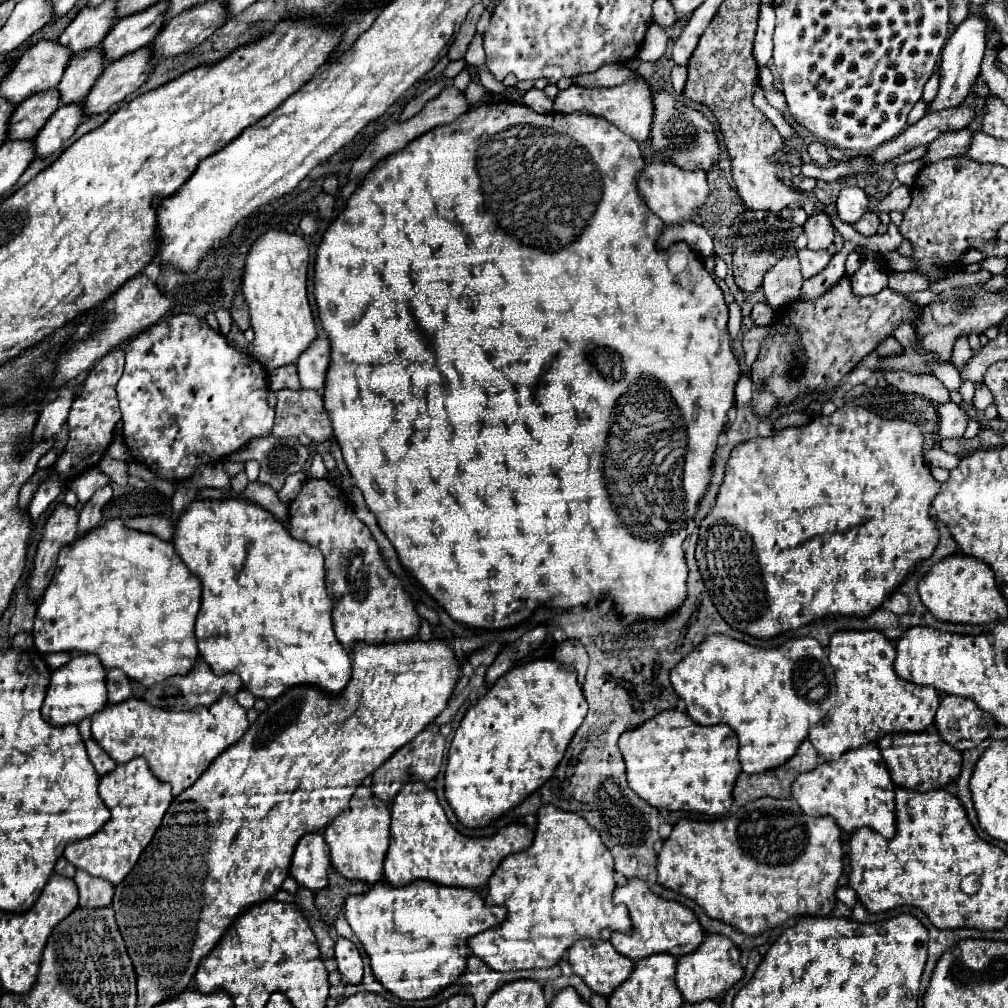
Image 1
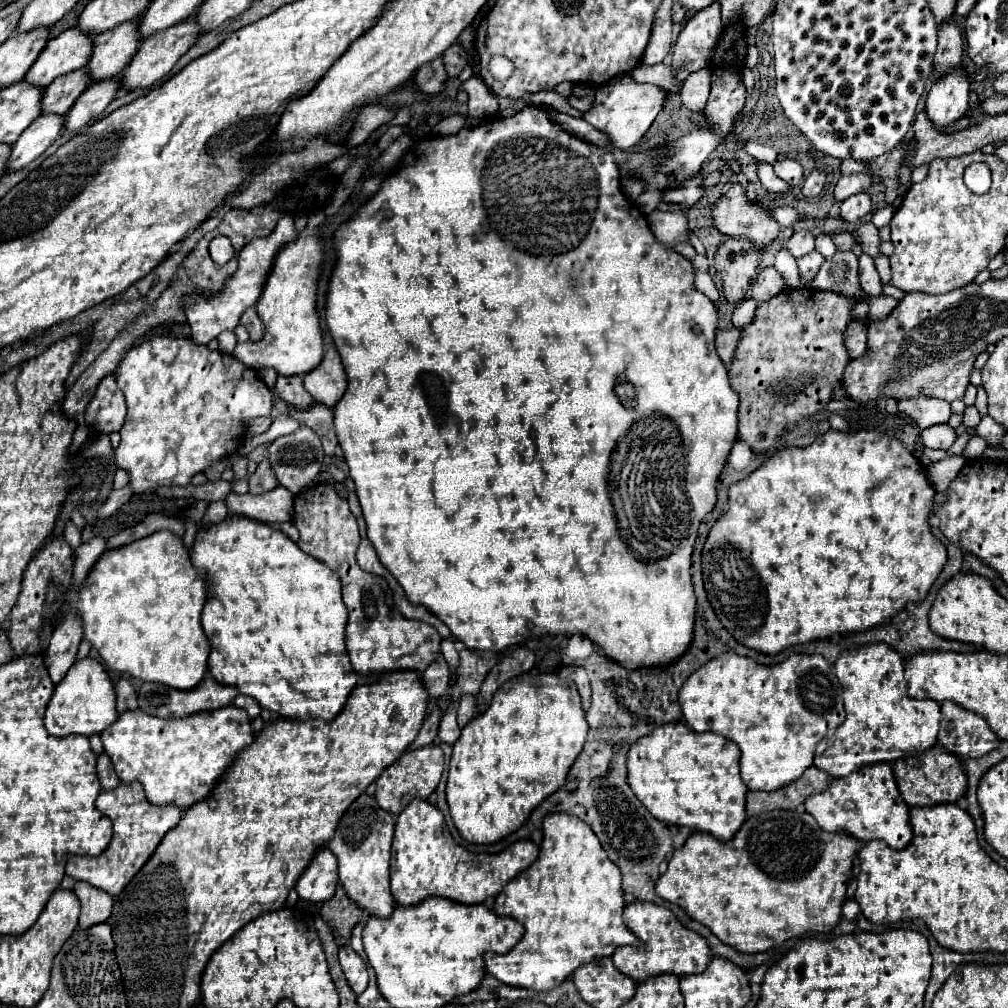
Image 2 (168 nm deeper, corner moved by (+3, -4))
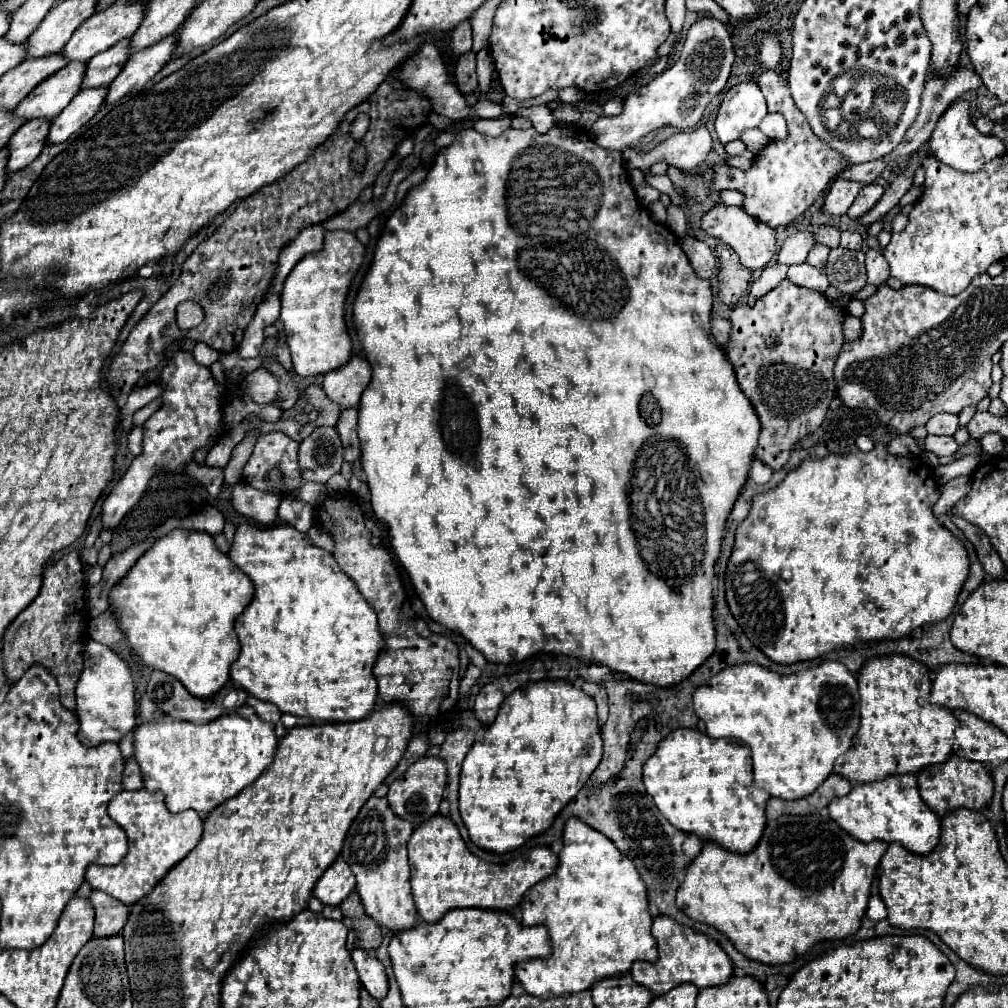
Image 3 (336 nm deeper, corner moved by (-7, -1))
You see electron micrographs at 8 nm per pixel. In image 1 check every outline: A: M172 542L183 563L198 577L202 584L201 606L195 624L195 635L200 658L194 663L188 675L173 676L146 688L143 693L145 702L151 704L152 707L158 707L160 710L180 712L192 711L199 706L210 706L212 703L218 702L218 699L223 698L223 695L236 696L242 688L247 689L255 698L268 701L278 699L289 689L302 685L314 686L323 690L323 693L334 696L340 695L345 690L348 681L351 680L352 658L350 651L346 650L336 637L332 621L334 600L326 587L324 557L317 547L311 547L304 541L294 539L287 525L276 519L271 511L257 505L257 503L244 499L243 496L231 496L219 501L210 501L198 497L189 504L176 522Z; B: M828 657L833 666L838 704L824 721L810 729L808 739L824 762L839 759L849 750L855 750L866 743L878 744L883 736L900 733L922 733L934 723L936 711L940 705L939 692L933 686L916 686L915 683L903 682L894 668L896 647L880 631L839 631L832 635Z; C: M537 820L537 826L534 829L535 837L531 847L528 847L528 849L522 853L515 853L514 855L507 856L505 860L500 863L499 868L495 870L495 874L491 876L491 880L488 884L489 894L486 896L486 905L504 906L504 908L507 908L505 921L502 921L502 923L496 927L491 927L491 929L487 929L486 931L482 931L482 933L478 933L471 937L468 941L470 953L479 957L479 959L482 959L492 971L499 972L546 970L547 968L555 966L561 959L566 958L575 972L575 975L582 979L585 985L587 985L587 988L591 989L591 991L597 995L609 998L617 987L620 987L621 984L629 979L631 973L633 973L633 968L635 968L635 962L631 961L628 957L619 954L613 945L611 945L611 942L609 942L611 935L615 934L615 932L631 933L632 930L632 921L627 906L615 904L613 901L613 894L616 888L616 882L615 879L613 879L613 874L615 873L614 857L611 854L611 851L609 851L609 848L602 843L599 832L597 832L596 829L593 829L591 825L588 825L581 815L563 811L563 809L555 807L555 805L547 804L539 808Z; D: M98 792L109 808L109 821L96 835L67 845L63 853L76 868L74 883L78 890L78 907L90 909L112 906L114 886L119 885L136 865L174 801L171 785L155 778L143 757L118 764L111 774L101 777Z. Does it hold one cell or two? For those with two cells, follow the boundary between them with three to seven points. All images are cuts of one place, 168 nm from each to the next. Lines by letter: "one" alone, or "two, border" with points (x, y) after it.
A: two, border (200, 658), (218, 675), (234, 672), (240, 679), (243, 687)
B: one
C: two, border (608, 941), (587, 937), (581, 938), (566, 951), (565, 957)
D: two, border (76, 870), (82, 869), (93, 876), (104, 878), (114, 885)

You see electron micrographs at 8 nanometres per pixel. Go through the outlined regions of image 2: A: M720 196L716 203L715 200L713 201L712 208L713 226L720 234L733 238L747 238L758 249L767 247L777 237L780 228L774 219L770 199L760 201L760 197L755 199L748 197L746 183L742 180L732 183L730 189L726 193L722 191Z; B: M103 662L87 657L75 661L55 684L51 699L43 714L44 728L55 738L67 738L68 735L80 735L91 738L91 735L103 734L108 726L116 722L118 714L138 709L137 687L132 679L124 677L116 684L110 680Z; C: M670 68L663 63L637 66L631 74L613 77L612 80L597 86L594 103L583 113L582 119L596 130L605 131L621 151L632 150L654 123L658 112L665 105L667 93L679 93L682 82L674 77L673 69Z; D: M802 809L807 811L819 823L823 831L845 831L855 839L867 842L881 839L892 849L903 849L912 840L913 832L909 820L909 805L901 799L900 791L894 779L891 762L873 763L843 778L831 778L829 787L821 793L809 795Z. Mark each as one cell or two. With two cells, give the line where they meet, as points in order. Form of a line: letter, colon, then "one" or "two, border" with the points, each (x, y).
A: one
B: two, border (115, 684), (115, 709), (118, 713)
C: two, border (631, 74), (639, 82), (657, 84), (667, 92)
D: one

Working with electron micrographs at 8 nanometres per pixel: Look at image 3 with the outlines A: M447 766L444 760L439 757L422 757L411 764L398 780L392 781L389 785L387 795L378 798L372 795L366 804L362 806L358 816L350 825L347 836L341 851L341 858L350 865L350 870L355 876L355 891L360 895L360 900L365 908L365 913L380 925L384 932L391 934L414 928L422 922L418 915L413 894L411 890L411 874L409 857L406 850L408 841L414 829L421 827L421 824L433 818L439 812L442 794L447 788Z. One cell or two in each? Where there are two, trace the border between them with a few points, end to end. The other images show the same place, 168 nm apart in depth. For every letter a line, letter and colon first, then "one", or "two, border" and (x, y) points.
A: two, border (385, 797), (389, 807), (398, 816), (406, 819), (414, 828)

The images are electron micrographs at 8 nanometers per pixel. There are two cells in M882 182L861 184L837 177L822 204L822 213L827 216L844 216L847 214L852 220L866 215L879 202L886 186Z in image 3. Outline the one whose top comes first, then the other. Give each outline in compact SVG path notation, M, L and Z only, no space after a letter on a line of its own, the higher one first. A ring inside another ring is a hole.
M837 177L832 182L828 194L824 198L824 204L821 206L822 213L827 216L844 216L844 214L847 214L850 206L852 206L853 200L861 192L863 186L865 184Z
M882 182L870 183L862 187L856 199L853 200L852 206L848 209L847 215L852 219L858 219L866 215L871 208L879 202L886 186L880 186Z

